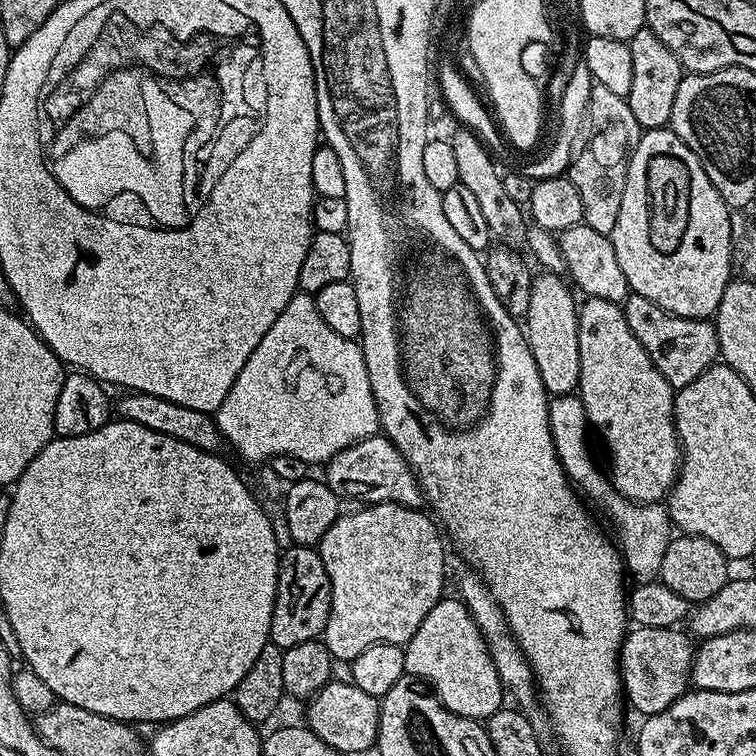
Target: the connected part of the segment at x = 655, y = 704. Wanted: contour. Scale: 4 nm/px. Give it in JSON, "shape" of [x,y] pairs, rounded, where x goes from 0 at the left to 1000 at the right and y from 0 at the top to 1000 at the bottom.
{"shape":[[[837,829],[820,857],[820,902],[829,930],[835,935],[837,931],[852,950],[885,937],[898,921],[911,914],[917,866],[917,843],[898,829]]]}

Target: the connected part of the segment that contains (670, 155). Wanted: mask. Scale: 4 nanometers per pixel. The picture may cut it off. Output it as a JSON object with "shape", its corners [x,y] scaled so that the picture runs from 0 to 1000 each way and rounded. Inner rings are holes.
{"shape":[[[888,168],[856,171],[831,210],[823,278],[817,278],[817,294],[812,294],[808,311],[812,336],[817,336],[817,352],[828,362],[832,382],[894,418],[919,423],[946,419],[950,399],[971,360],[966,336],[967,287],[963,269],[944,251],[944,241],[934,235],[934,225],[929,225],[918,198],[890,177]]]}

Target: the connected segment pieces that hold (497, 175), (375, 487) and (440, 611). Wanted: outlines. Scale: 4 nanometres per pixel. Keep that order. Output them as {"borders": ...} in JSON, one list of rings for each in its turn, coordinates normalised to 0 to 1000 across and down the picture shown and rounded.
{"borders":[[[[608,167],[604,171],[603,176],[597,176],[595,184],[601,193],[608,243],[616,246],[616,251],[622,251],[622,257],[627,257],[632,272],[638,276],[639,286],[643,287],[643,299],[663,324],[692,324],[694,321],[693,311],[698,302],[694,276],[683,270],[680,262],[673,262],[669,258],[669,246],[663,224],[656,224],[649,204],[640,197],[644,196],[642,187],[623,175],[620,169]]],[[[499,574],[474,585],[468,590],[458,590],[431,615],[431,639],[448,659],[476,661],[478,668],[530,667],[538,672],[556,672],[562,665],[561,651],[545,619],[532,606],[529,597],[513,583],[512,577]]],[[[585,791],[578,796],[574,807],[569,807],[569,812],[563,812],[563,817],[558,820],[558,828],[553,828],[553,833],[548,836],[548,844],[542,844],[540,851],[533,853],[534,888],[552,899],[560,899],[601,944],[643,955],[668,930],[669,911],[661,903],[659,886],[653,881],[653,870],[640,848],[640,840],[632,833],[619,804],[607,791],[593,792]]]]}

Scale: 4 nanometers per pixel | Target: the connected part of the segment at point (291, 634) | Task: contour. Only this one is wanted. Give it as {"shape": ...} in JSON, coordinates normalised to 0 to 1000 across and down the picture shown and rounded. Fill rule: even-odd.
{"shape":[[[382,724],[374,726],[370,737],[362,817],[357,828],[358,851],[374,858],[427,843],[439,800],[437,765],[422,729],[417,724]]]}

